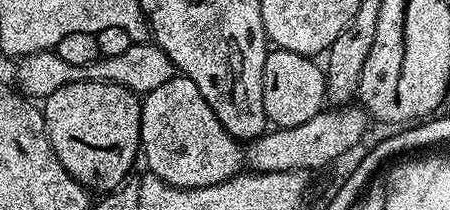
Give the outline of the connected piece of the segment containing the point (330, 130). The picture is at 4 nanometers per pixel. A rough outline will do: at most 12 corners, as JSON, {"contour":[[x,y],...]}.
{"contour":[[175,76],[141,99],[145,169],[181,190],[329,167],[371,126],[324,108],[243,143]]}

